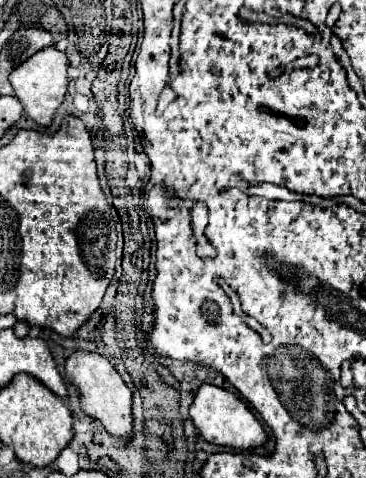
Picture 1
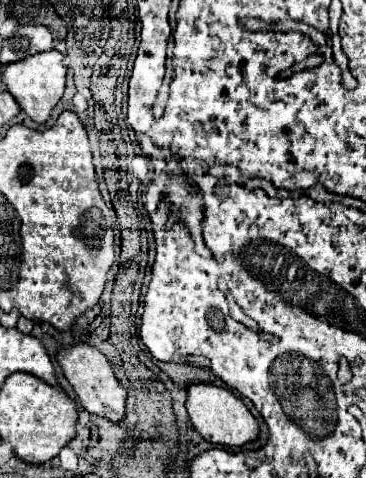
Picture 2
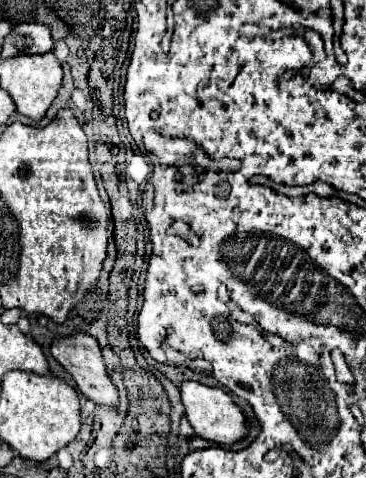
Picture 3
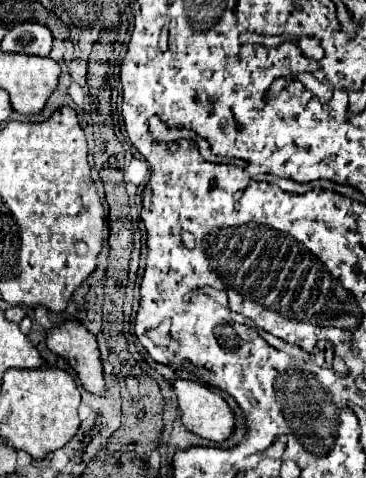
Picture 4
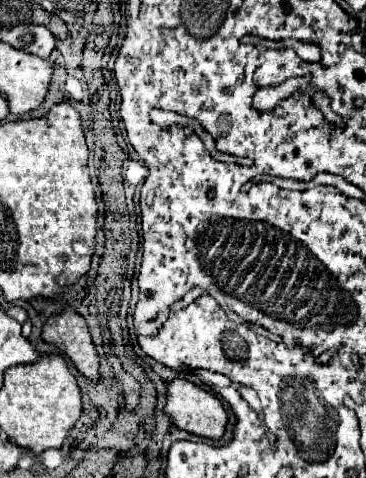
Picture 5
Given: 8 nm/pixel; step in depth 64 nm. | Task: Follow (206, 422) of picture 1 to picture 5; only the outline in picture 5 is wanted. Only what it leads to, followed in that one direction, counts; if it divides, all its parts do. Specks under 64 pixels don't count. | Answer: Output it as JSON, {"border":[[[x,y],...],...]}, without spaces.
{"border":[[[176,378],[174,382],[168,384],[168,404],[166,404],[166,414],[172,418],[172,422],[186,432],[192,432],[196,436],[204,436],[204,438],[212,438],[218,440],[224,436],[226,424],[228,424],[228,414],[220,402],[220,398],[216,398],[214,394],[206,392],[204,388],[192,384],[190,380],[182,380]]]}

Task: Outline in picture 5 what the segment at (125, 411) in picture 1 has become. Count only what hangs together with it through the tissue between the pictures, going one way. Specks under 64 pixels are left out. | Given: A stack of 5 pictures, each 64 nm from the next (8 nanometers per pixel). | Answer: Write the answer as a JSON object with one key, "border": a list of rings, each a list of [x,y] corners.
{"border":[[[66,308],[62,314],[48,318],[42,330],[42,338],[48,344],[56,346],[62,354],[66,354],[74,362],[78,372],[86,376],[92,384],[100,380],[100,372],[98,372],[100,358],[92,344],[88,326],[78,312]]]}

